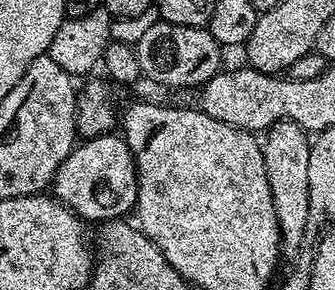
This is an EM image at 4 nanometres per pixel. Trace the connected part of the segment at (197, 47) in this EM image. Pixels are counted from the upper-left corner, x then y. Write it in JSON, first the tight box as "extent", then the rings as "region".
{"extent":[135,22,222,87],"region":[[[159,22],[150,25],[142,41],[135,43],[140,74],[152,83],[161,83],[164,87],[203,87],[210,77],[222,70],[220,54],[222,48],[208,32],[207,27],[187,27],[173,23]]]}

